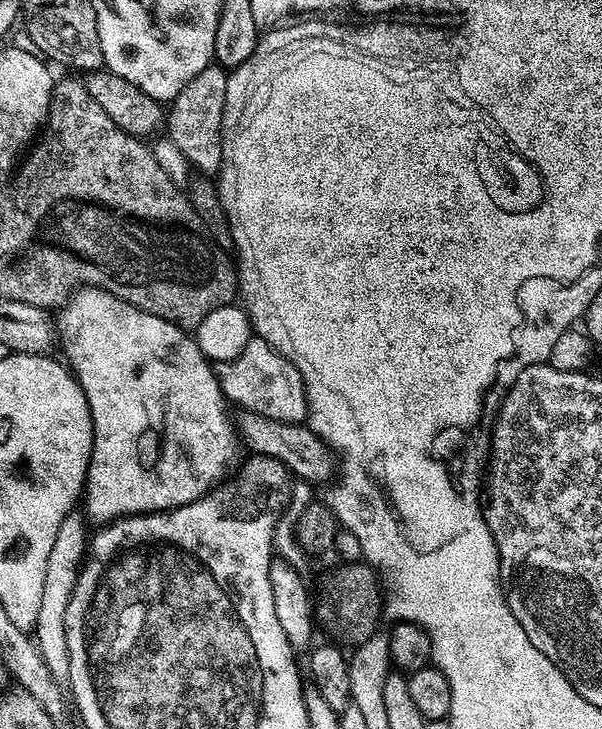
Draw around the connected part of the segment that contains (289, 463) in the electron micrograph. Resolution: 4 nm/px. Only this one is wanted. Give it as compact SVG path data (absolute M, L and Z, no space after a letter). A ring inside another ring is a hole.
M240 408L234 416L234 432L241 445L245 444L249 453L258 456L269 456L285 464L293 477L309 480L312 484L320 484L323 480L331 481L338 461L328 444L314 434L307 423L287 424L274 418L266 418L266 414L251 412Z

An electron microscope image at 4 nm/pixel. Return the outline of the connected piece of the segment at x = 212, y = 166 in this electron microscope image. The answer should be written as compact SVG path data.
M213 62L206 70L202 70L202 74L194 74L194 78L182 86L179 94L170 101L166 112L167 139L172 140L178 150L182 150L189 165L200 174L216 174L220 170L227 85L228 72Z

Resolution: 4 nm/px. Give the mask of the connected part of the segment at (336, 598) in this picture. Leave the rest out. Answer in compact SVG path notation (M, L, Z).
M340 562L337 565L320 592L318 608L328 612L332 619L332 632L341 645L359 646L377 635L376 623L382 620L382 584L377 569L367 562Z

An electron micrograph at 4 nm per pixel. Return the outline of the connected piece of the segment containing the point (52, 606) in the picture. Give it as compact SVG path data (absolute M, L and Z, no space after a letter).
M73 510L58 526L58 538L54 538L54 547L50 549L50 559L46 561L46 582L42 582L42 603L38 609L38 622L34 629L34 639L40 646L40 653L50 670L52 680L62 690L68 688L70 678L70 650L66 650L66 606L74 590L80 570L86 560L86 545L90 532L84 529L86 520L79 511Z

